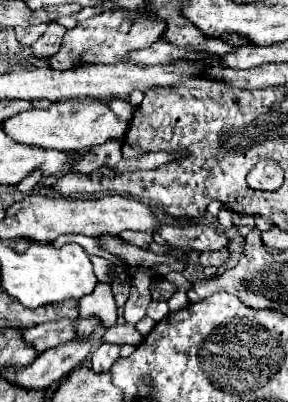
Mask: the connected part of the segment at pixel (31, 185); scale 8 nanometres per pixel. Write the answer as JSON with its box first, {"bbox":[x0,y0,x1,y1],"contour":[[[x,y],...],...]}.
{"bbox":[17,171,41,193],"contour":[[[39,171],[33,172],[25,180],[17,185],[17,189],[22,193],[30,193],[41,181],[41,173]]]}

